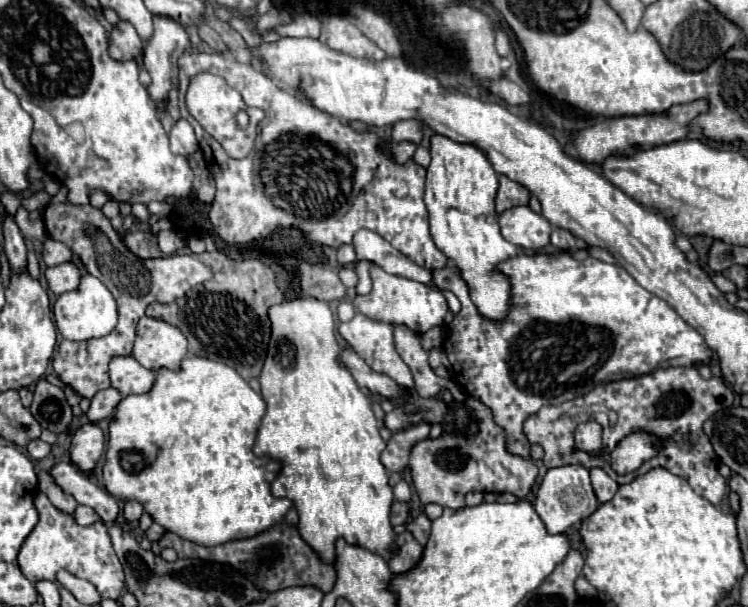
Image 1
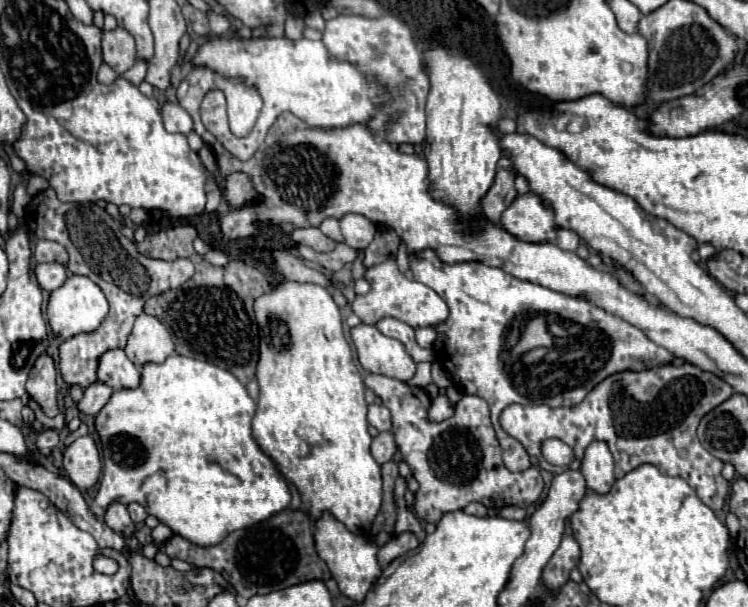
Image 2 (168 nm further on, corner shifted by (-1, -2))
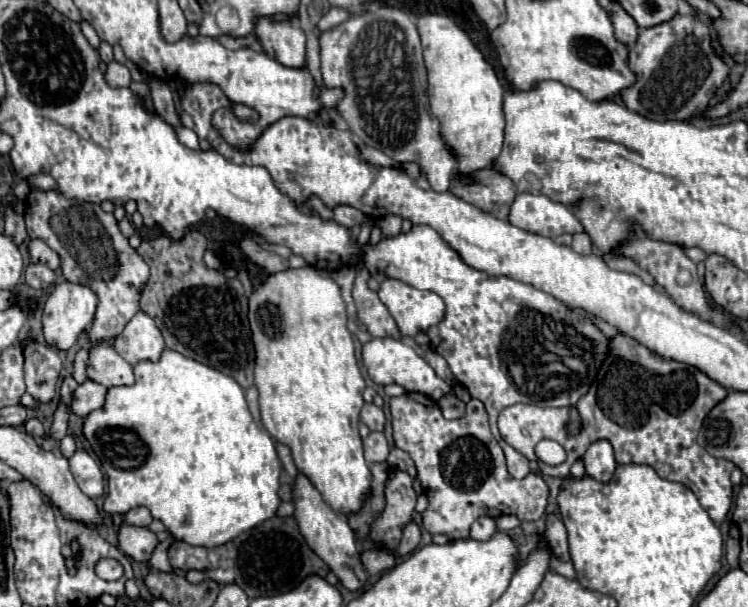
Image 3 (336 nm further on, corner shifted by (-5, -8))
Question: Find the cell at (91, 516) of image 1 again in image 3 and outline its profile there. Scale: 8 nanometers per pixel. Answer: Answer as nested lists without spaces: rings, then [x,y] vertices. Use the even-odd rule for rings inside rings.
[[[165,349],[161,353],[159,361],[141,361],[141,363],[137,363],[133,367],[133,373],[135,373],[135,383],[131,387],[111,387],[111,389],[107,389],[103,409],[91,411],[83,419],[83,435],[89,441],[93,453],[101,461],[103,471],[109,477],[109,491],[107,491],[105,505],[103,505],[103,509],[107,513],[127,513],[133,507],[145,505],[151,511],[151,515],[155,519],[159,519],[175,539],[183,539],[185,543],[201,545],[201,547],[223,545],[223,543],[235,539],[235,535],[241,535],[243,531],[247,531],[251,527],[257,527],[259,523],[267,521],[269,517],[275,515],[275,511],[277,511],[276,515],[281,518],[293,515],[294,505],[291,502],[281,503],[279,495],[277,495],[277,491],[279,491],[279,475],[281,475],[281,461],[277,457],[275,443],[273,443],[271,435],[261,425],[255,423],[255,411],[259,411],[259,394],[255,386],[243,389],[229,375],[225,375],[225,373],[213,369],[213,367],[207,367],[207,365],[195,361],[195,359],[189,359],[189,357],[185,357],[185,355],[181,355],[181,353],[173,351],[173,349]]]

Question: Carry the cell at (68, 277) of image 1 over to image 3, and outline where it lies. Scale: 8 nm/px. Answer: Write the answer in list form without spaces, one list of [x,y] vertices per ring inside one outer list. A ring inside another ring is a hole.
[[[31,263],[25,269],[25,283],[33,289],[47,289],[53,285],[53,281],[55,281],[55,273],[47,265]]]

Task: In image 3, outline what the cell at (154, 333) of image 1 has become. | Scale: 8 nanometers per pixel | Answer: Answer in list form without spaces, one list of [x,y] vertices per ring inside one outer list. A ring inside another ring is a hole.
[[[137,311],[125,329],[115,337],[113,347],[127,363],[135,365],[139,361],[159,359],[165,349],[165,341],[155,321],[147,313]]]

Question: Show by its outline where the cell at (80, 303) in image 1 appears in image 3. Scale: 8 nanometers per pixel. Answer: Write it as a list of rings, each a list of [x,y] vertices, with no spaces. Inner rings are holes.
[[[69,281],[55,285],[43,305],[43,335],[47,345],[57,349],[69,349],[77,341],[79,333],[89,327],[95,315],[95,303],[97,303],[95,293],[89,287],[83,287],[79,283],[69,283]]]

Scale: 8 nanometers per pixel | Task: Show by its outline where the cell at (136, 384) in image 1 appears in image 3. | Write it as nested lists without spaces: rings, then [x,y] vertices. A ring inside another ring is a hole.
[[[99,343],[89,349],[87,377],[103,387],[131,385],[135,381],[131,365],[109,343]]]

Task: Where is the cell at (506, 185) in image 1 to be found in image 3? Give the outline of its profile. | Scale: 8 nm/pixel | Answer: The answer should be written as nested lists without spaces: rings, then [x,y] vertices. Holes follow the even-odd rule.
[[[491,167],[475,171],[471,183],[463,183],[459,177],[453,177],[449,191],[459,199],[463,197],[463,201],[499,219],[507,219],[509,207],[517,195],[511,179],[503,177]]]

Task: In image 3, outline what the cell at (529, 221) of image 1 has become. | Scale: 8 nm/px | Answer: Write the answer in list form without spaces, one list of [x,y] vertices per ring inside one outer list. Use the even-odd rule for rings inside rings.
[[[519,193],[511,205],[509,221],[525,231],[543,235],[543,237],[559,237],[563,233],[581,233],[583,225],[573,215],[573,211],[561,203],[547,199],[545,195]]]

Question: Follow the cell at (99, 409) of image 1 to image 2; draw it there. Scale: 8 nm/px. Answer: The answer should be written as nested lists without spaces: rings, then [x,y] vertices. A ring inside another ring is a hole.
[[[97,381],[95,385],[89,385],[85,389],[83,399],[77,407],[85,415],[97,415],[105,407],[105,403],[111,399],[111,395],[113,395],[113,389],[109,385],[103,385],[101,381]]]

